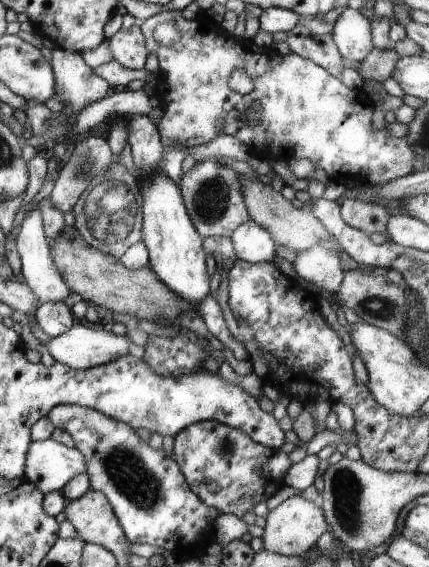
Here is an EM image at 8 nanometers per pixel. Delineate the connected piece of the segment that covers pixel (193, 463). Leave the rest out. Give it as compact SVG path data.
M202 421L189 424L174 436L174 458L180 467L190 490L209 507L214 507L220 515L235 514L241 518L250 509L254 509L259 502L266 502L284 486L284 474L293 465L284 452L272 450L254 442L247 434L234 427L217 423L216 421Z

